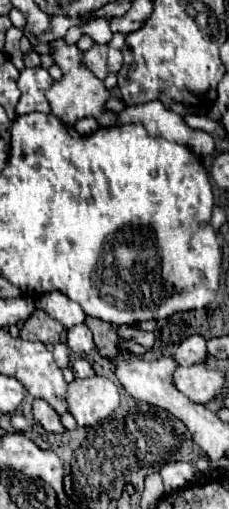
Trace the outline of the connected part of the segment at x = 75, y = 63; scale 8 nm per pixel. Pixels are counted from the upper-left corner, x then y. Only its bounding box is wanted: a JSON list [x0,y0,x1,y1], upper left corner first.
[45,38,117,126]

